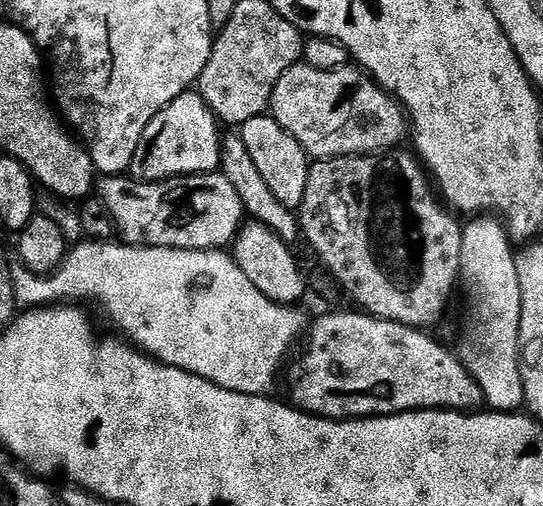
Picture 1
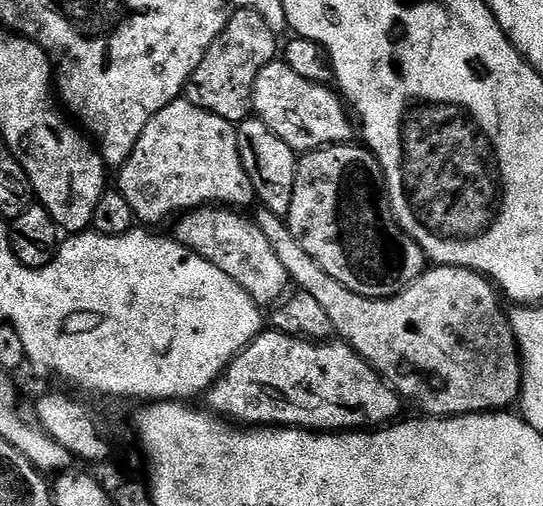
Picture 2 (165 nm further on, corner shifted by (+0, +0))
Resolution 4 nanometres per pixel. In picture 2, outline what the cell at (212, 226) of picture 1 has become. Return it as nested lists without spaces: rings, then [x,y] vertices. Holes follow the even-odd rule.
[[[227,206],[193,208],[183,213],[175,221],[177,224],[174,239],[182,246],[189,248],[190,251],[197,252],[202,258],[206,258],[206,262],[214,262],[214,266],[218,266],[218,270],[222,270],[222,274],[230,274],[230,278],[234,278],[234,282],[238,282],[238,286],[242,286],[242,290],[246,290],[246,294],[250,294],[250,298],[255,304],[279,305],[289,295],[290,281],[286,269],[282,266],[282,261],[274,255],[274,249],[262,234],[262,230],[258,230],[255,219],[248,217],[247,220],[244,215],[243,211],[233,210]]]

